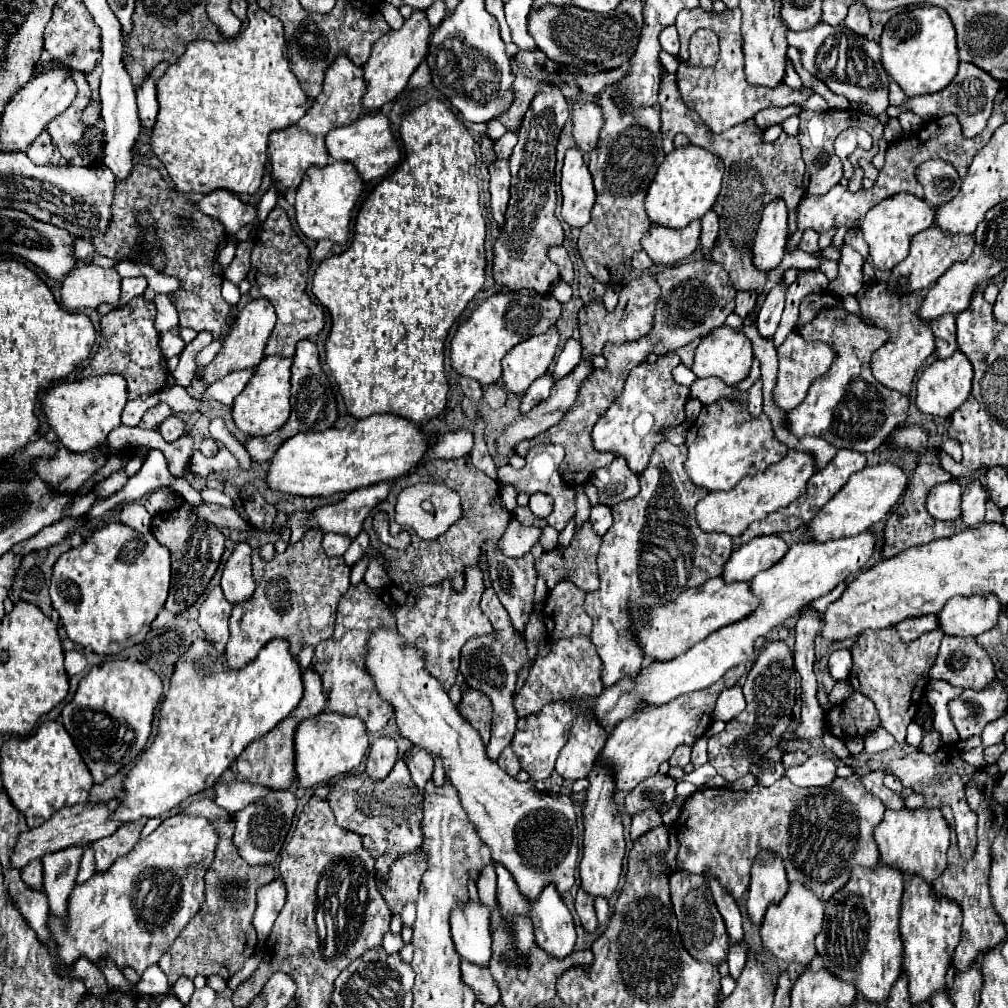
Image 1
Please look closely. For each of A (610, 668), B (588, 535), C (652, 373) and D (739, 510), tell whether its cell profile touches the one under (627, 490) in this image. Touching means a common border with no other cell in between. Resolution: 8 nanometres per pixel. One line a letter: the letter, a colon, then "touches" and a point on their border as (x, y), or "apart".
A: touches (631, 497)
B: apart
C: touches (628, 464)
D: apart

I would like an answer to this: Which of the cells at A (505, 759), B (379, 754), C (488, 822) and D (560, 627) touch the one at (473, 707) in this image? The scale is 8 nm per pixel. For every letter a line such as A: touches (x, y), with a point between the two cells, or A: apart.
A: apart
B: apart
C: touches (471, 724)
D: apart

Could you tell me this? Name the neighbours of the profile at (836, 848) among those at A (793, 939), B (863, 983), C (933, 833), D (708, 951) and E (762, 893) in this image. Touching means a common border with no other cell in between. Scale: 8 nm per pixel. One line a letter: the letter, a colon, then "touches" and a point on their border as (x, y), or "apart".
A: touches (808, 889)
B: touches (850, 877)
C: touches (874, 836)
D: touches (687, 871)
E: touches (754, 860)

